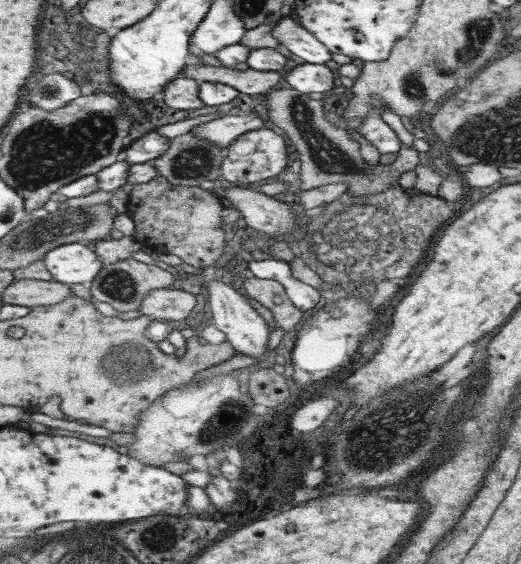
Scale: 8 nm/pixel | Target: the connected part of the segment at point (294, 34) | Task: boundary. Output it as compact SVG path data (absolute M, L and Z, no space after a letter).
M291 17L281 19L272 34L281 45L307 63L324 64L331 61L331 50Z

